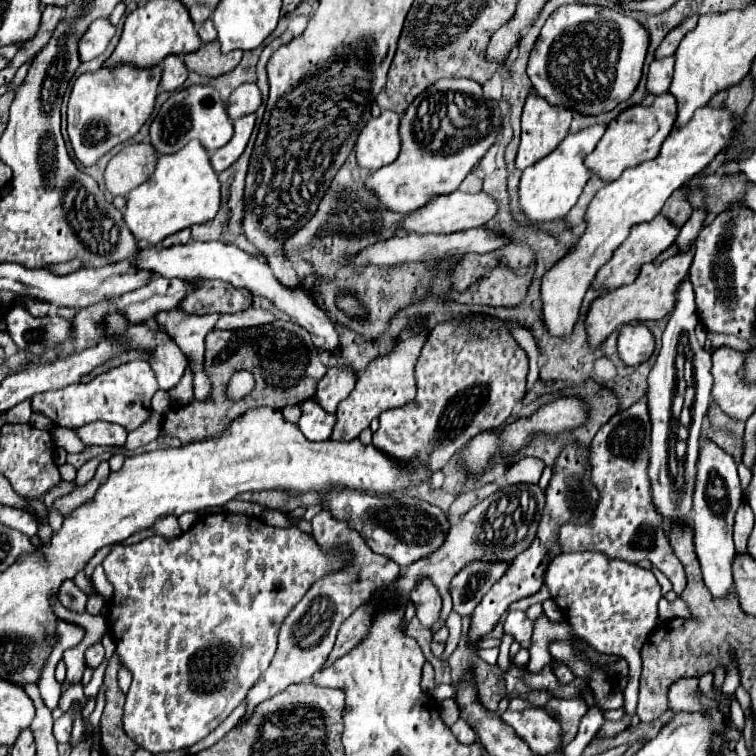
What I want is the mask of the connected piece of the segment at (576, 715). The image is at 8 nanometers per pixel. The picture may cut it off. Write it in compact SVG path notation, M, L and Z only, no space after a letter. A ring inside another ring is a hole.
M555 697L547 703L547 709L559 713L559 723L563 727L563 745L567 745L569 741L575 739L579 719L585 715L589 707L581 699L557 699Z

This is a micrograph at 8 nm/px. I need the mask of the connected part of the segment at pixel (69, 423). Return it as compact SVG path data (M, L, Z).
M129 361L115 369L97 375L91 383L77 383L73 387L63 387L61 391L47 391L45 395L35 395L31 399L31 411L41 413L53 421L53 425L77 429L87 423L107 419L119 423L127 431L141 427L151 417L151 397L157 393L159 385L155 373L147 361Z

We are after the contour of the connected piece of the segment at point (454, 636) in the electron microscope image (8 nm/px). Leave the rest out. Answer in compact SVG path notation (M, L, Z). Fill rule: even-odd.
M452 610L446 620L446 626L449 629L449 637L446 641L445 651L440 657L443 661L448 660L459 643L462 632L461 616Z

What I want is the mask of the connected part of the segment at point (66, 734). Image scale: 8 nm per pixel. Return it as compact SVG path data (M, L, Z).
M73 703L69 711L65 711L59 719L55 719L53 735L55 735L57 743L69 743L69 741L71 741L71 723L73 723L73 715L75 715L75 711L81 711L79 703Z

